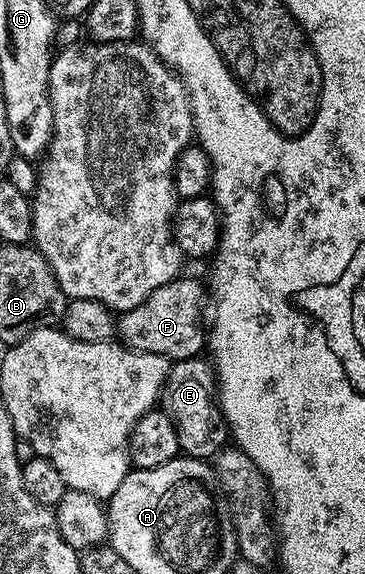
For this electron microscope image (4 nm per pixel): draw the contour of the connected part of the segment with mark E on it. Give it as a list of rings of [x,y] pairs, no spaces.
[[[207,357],[179,359],[169,369],[162,391],[162,408],[178,432],[178,444],[189,458],[212,460],[230,442],[228,422],[218,401],[215,369]]]

